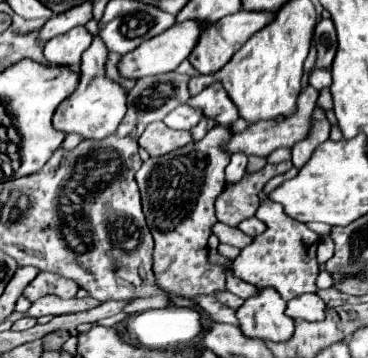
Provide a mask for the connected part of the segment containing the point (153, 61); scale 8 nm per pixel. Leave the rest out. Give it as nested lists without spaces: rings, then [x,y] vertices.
[[[182,22],[182,24],[174,24],[172,28],[168,28],[166,32],[148,38],[146,42],[142,42],[142,46],[134,48],[130,54],[124,54],[122,60],[118,62],[118,72],[124,78],[132,78],[138,80],[142,76],[156,76],[156,74],[164,74],[164,72],[172,72],[180,66],[180,62],[184,62],[188,58],[188,54],[192,52],[192,48],[198,42],[202,28],[196,22]]]

